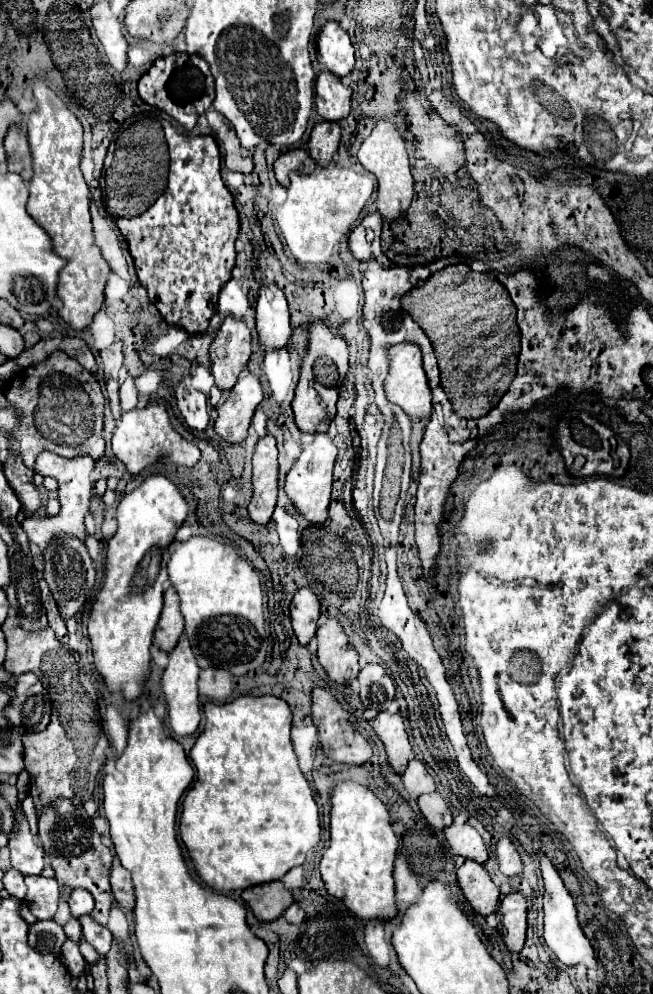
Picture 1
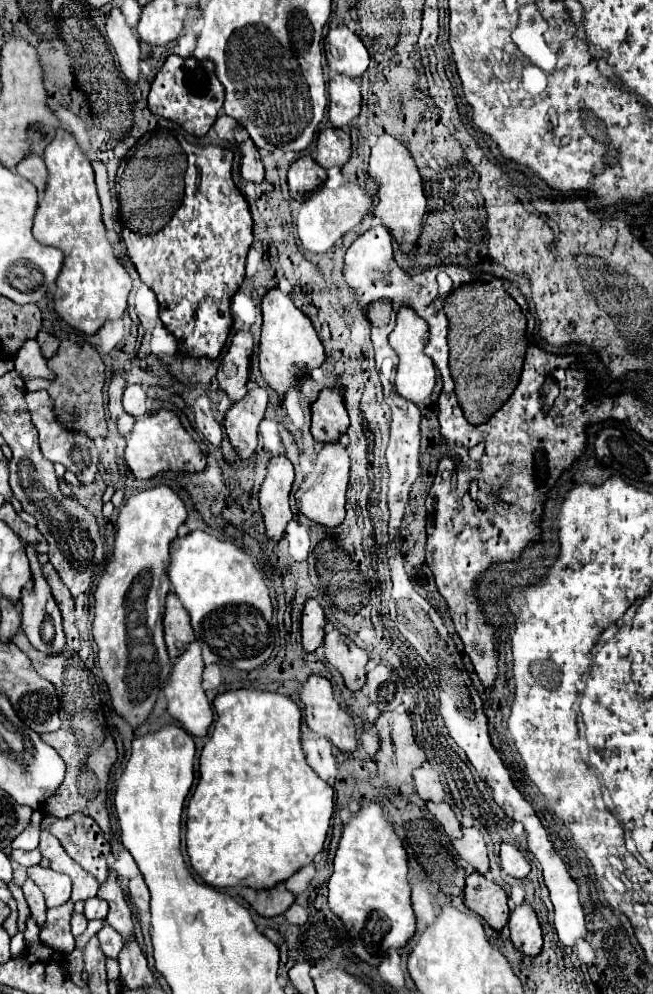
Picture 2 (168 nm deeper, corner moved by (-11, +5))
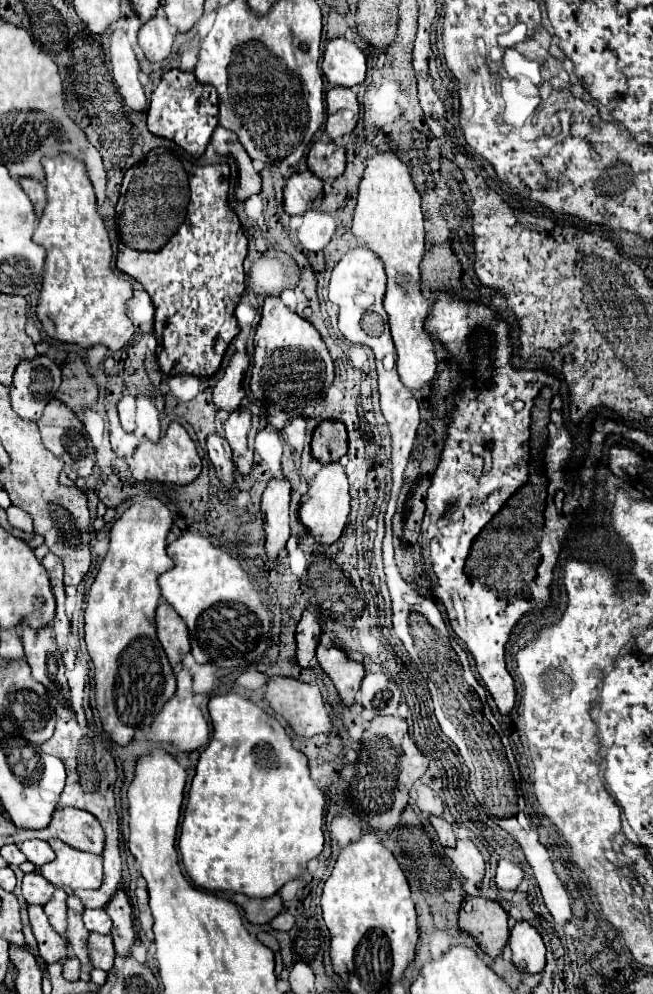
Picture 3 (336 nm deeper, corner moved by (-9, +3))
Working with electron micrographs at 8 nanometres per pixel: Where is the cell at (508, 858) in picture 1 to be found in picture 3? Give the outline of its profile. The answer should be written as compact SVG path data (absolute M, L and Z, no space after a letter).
M499 859L495 881L497 881L499 889L515 891L519 887L519 883L523 881L523 869L509 859Z

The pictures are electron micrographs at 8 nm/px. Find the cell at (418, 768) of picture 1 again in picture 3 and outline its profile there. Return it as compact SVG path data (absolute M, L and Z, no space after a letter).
M419 783L415 791L417 791L417 807L423 813L429 813L429 815L441 815L443 813L443 801L439 799L439 795L431 787Z

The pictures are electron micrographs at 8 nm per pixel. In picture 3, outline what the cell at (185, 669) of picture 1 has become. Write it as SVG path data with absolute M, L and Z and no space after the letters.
M183 667L177 673L177 691L163 705L163 709L155 715L155 719L151 723L149 739L151 741L173 743L173 745L177 745L183 751L193 751L193 749L199 749L199 747L207 745L207 741L209 741L209 723L205 721L201 709L193 701L193 677L191 677L191 673L189 673L187 667Z

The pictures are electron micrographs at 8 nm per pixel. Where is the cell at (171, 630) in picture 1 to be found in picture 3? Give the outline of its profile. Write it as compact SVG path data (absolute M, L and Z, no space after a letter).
M165 601L157 607L157 635L171 665L177 665L191 651L185 621L181 621L177 611Z

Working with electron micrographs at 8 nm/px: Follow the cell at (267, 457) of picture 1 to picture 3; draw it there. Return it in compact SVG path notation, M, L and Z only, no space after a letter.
M273 477L263 491L261 513L265 517L265 551L269 559L275 559L289 539L289 489L291 485L285 477Z

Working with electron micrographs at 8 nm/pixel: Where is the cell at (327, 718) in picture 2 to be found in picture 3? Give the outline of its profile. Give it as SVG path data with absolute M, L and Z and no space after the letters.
M275 677L275 679L269 679L265 699L279 715L283 715L289 721L293 731L301 737L313 737L313 735L321 735L321 733L327 735L327 733L335 731L335 725L323 705L321 691L313 683L303 683L293 677Z

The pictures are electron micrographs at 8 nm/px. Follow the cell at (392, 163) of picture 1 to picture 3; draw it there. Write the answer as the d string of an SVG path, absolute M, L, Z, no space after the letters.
M395 151L375 153L367 159L367 167L359 183L351 229L355 237L359 237L363 245L369 245L369 249L375 251L385 263L387 291L383 307L389 315L389 327L393 331L399 377L409 391L419 391L433 379L437 367L433 341L423 329L425 317L429 313L429 301L421 295L419 289L419 263L425 253L425 233L421 195L407 165L395 155Z

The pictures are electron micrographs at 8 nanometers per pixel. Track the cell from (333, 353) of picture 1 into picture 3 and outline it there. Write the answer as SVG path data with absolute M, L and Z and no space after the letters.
M321 421L313 433L311 441L313 457L321 463L339 461L347 453L347 431L341 421Z

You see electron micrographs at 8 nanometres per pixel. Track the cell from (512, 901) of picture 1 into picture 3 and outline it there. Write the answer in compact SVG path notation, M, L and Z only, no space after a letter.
M519 921L511 929L509 939L513 963L519 971L539 973L545 967L545 945L537 929L529 921Z

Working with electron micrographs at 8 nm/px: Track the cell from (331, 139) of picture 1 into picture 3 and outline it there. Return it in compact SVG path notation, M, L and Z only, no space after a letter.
M327 137L317 139L307 155L309 171L313 171L319 179L335 179L345 171L345 147L337 145L335 141L329 141Z

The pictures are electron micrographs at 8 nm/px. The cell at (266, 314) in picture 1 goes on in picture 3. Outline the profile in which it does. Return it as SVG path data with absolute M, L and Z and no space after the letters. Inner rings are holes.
M267 297L265 305L263 305L263 317L261 317L261 323L255 333L255 341L257 343L255 343L255 361L253 361L255 365L253 365L253 377L251 377L251 391L253 391L253 397L257 399L257 403L265 409L267 421L275 429L283 429L285 423L293 415L311 417L317 399L321 399L323 391L333 381L333 361L331 361L331 355L329 355L327 345L323 343L321 335L315 331L315 327L309 321L305 321L303 317L293 313L279 297ZM283 349L291 349L293 353L283 355Z

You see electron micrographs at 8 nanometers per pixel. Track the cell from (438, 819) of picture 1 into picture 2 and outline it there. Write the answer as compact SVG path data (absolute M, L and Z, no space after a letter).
M427 803L427 809L429 809L429 811L435 815L435 819L443 825L443 829L445 829L445 833L447 833L449 837L459 839L459 835L461 835L461 825L459 825L457 817L453 815L449 803Z

